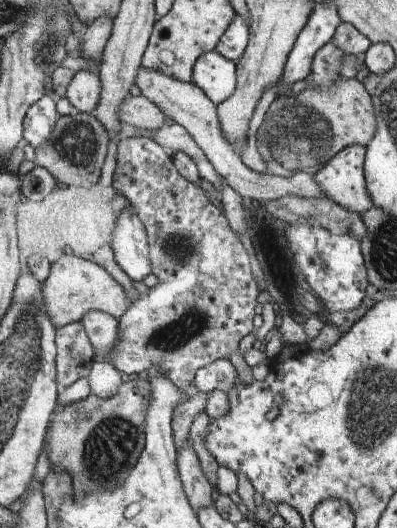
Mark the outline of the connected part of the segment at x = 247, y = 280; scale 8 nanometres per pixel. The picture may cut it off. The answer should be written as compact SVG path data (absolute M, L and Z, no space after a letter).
M123 136L124 139L121 139L118 144L118 149L117 149L117 166L113 175L113 187L115 191L119 191L119 194L123 195L125 198L127 198L127 202L131 206L131 209L137 213L137 215L142 219L146 229L147 229L147 235L148 235L148 245L151 247L151 252L149 253L149 258L151 259L152 263L152 273L155 274L155 276L159 277L159 283L155 285L155 287L151 287L150 289L147 289L145 293L141 294L140 297L135 301L134 303L131 304L131 307L129 307L128 311L122 316L119 320L119 327L120 327L120 339L118 340L118 343L116 344L116 349L112 352L112 355L105 360L104 358L101 358L100 356L96 355L95 352L95 359L99 357L99 361L109 361L119 372L123 372L127 374L128 376L132 375L142 375L145 374L147 370L150 368L158 368L174 385L177 385L178 389L183 389L187 390L188 386L195 381L195 376L198 373L199 370L202 368L205 368L208 364L211 362L216 362L219 360L228 360L229 357L231 357L231 353L239 347L239 341L245 337L245 335L249 335L251 331L253 330L253 309L255 309L255 299L257 299L257 295L259 295L259 289L257 289L257 285L255 285L255 281L253 281L253 277L251 277L251 269L249 269L249 255L247 255L247 251L245 251L245 247L241 245L241 241L239 241L239 237L233 233L231 230L231 227L229 227L229 223L227 223L227 219L223 217L223 213L219 211L215 205L211 205L209 203L209 199L203 195L203 189L201 187L197 187L196 184L194 183L189 183L187 179L183 179L181 175L179 175L179 171L175 169L175 165L173 165L173 161L171 161L171 157L163 151L163 146L159 147L157 145L157 142L152 141L151 139L148 139L147 137L131 137L131 136Z

